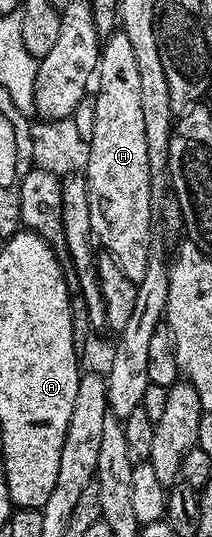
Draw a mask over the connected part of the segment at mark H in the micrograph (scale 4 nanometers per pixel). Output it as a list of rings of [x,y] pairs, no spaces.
[[[117,31],[105,38],[100,49],[96,70],[96,127],[92,127],[89,146],[98,157],[88,155],[84,168],[87,191],[90,193],[91,231],[97,244],[103,245],[105,252],[128,275],[128,279],[140,282],[148,268],[148,257],[152,246],[150,239],[150,177],[148,163],[148,144],[145,143],[144,116],[141,107],[140,72],[136,54],[126,32]]]

